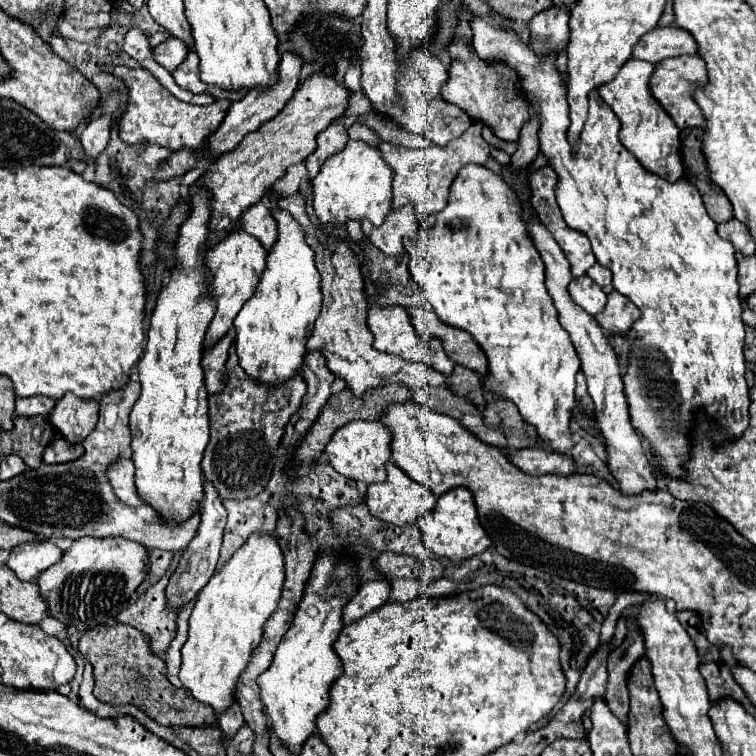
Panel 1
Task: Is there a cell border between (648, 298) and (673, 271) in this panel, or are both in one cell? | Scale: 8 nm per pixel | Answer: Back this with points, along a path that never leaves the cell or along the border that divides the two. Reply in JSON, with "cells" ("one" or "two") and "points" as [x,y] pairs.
{"cells":"one","points":[[665,286]]}

